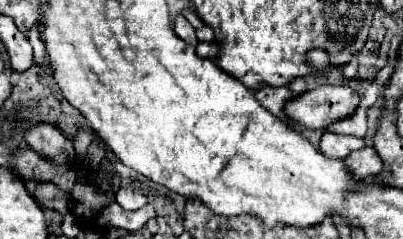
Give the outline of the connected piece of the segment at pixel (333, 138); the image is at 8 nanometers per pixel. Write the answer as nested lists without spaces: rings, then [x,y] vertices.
[[[323,131],[321,135],[321,153],[335,159],[345,159],[351,151],[365,147],[365,141],[351,135],[339,135],[331,131]]]

